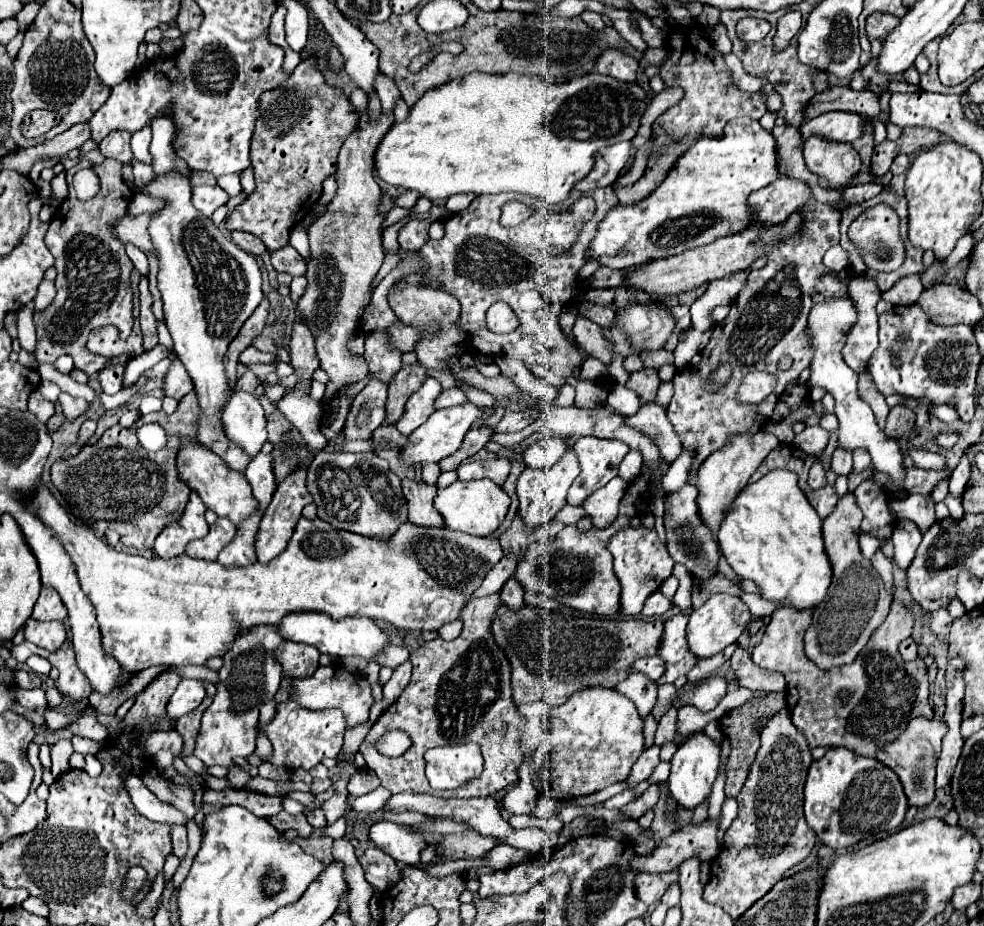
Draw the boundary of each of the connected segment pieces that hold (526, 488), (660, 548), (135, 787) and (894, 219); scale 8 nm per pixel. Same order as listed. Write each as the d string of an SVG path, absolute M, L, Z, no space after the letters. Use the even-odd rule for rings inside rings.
M568 448L564 452L564 456L552 468L534 470L534 468L526 466L522 470L522 474L518 476L518 484L516 484L516 492L518 492L518 500L520 500L518 510L520 510L522 520L532 528L548 524L554 518L554 514L566 504L568 488L578 474L580 474L580 466L578 466L578 458L572 448Z
M626 528L620 530L620 534L612 536L608 542L608 550L614 556L614 572L620 580L622 592L620 592L620 614L622 616L638 616L644 600L660 588L660 584L672 574L674 560L666 550L666 544L662 544L654 530L646 528Z
M126 774L124 776L124 786L132 798L132 804L136 806L136 810L146 816L148 820L152 822L180 822L180 824L186 824L186 816L180 812L180 810L172 810L170 804L164 804L156 798L154 792L150 792L142 780L138 776L132 776L132 774Z
M876 204L876 206L866 208L866 210L852 222L852 226L848 228L848 238L850 238L852 242L856 242L856 246L860 248L862 260L864 260L864 264L866 264L870 270L876 270L876 272L892 272L892 270L896 270L896 268L904 262L904 244L902 244L900 234L898 234L898 214L886 204ZM879 246L885 246L890 250L887 258L877 257L876 249Z

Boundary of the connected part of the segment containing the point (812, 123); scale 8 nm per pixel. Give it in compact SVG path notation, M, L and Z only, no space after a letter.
M828 112L820 114L818 118L812 118L800 126L804 138L812 134L820 134L828 140L836 142L854 142L870 128L866 126L866 118L860 114L848 114L848 112Z

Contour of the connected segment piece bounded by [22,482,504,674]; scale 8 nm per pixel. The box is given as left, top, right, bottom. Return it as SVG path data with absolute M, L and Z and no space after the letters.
M38 482L36 486L36 492L28 498L28 502L22 502L26 506L26 510L34 516L38 516L44 526L48 526L52 532L54 532L54 538L64 546L66 554L70 556L70 560L74 562L76 566L76 574L80 578L80 586L84 590L84 594L92 600L92 604L96 606L96 612L98 612L98 624L100 624L100 632L102 632L102 648L112 654L128 672L136 674L140 670L146 670L150 666L160 666L160 664L166 664L166 666L186 666L186 664L204 664L208 658L212 656L220 656L224 654L224 650L228 650L228 646L232 644L232 638L238 634L238 626L244 626L244 628L250 628L250 626L256 626L256 624L280 624L282 618L286 614L292 614L292 612L324 612L324 614L330 614L332 618L346 618L346 616L366 616L366 618L372 618L372 620L380 620L380 622L388 622L396 628L402 628L402 630L438 630L440 626L448 624L448 622L454 622L460 618L464 606L470 602L472 594L480 588L486 572L496 564L500 562L500 558L504 556L502 552L502 546L498 542L498 538L494 536L486 536L486 538L480 538L480 536L468 536L464 532L454 532L454 530L448 530L448 528L426 528L426 526L416 526L412 522L404 522L400 524L400 528L388 538L388 540L382 540L382 538L368 538L368 536L362 536L362 534L354 534L354 532L346 532L346 530L336 530L332 526L328 526L328 522L316 518L316 520L306 520L306 518L300 518L296 530L294 530L294 536L290 538L288 542L288 548L276 556L272 562L268 564L252 564L248 568L224 568L220 566L218 562L208 562L208 560L202 560L202 558L190 558L186 554L180 554L180 556L174 556L170 560L164 560L164 558L144 558L144 556L134 556L134 554L126 554L126 552L120 552L120 550L114 550L106 540L98 538L90 528L86 526L76 526L66 510L62 508L62 504L54 498L54 494L48 490L48 486L44 482Z

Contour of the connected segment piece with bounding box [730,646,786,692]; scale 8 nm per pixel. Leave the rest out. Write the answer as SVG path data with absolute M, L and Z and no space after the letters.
M738 646L734 650L730 664L734 666L734 674L740 682L740 686L744 686L744 688L764 690L764 692L784 692L786 690L784 676L757 666L752 662L752 658L744 646Z

